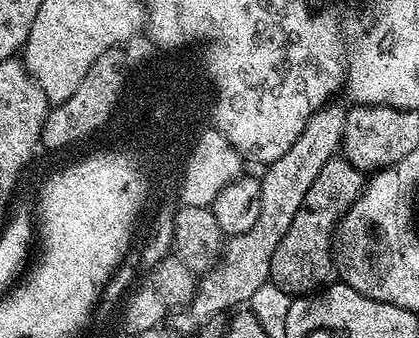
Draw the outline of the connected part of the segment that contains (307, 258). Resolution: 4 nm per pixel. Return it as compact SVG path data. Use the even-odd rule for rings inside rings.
M336 157L324 165L321 173L317 173L316 179L313 180L313 185L309 185L309 193L305 193L305 201L301 201L301 209L297 209L297 217L293 217L293 225L289 225L285 237L281 237L281 245L277 245L277 250L273 252L270 282L275 283L278 289L283 289L292 297L298 297L314 293L336 278L337 272L333 254L335 228L338 227L344 211L350 207L353 201L357 201L364 186L364 172L357 170L348 159Z

